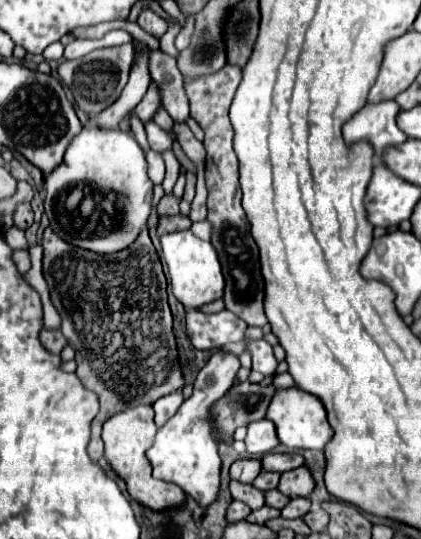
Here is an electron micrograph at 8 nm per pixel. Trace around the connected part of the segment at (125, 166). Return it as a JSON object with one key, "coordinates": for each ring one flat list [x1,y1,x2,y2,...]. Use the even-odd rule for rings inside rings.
{"coordinates":[[87,126,73,138,63,164,45,180,45,214,53,232,71,246,113,254,135,242,151,214,153,182,147,176,145,152,127,132]]}

